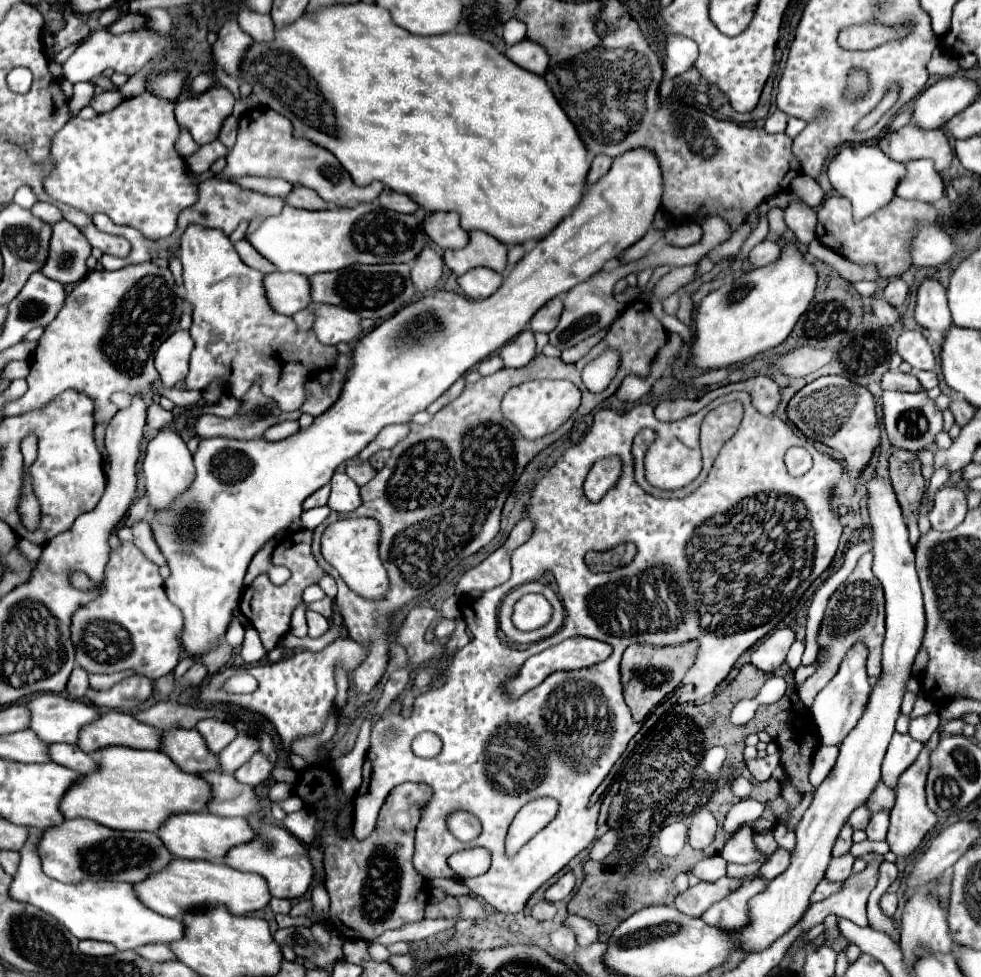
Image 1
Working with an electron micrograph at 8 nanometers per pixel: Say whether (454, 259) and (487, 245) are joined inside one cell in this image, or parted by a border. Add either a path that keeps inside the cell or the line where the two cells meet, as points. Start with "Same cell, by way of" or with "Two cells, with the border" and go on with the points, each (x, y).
Same cell, by way of (469, 250)

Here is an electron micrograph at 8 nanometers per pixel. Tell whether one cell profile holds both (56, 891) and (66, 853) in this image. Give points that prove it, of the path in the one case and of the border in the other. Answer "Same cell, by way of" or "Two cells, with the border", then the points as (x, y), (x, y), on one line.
Two cells, with the border (37, 856), (40, 857), (41, 869), (43, 869), (44, 874), (54, 880), (65, 883), (78, 883), (83, 879), (88, 880)

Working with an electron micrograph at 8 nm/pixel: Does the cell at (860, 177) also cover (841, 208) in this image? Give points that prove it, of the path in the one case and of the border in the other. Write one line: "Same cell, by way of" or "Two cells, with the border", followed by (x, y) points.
Two cells, with the border (834, 193), (850, 200), (855, 219), (862, 219), (873, 214), (876, 210), (886, 206), (888, 202), (891, 202), (895, 196)

